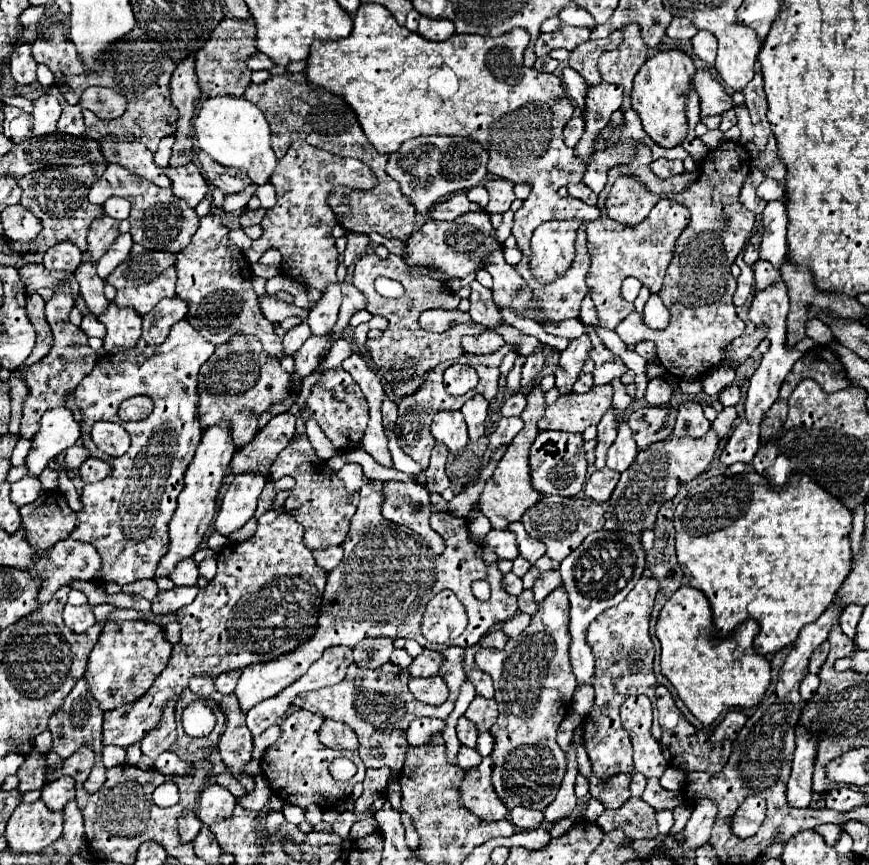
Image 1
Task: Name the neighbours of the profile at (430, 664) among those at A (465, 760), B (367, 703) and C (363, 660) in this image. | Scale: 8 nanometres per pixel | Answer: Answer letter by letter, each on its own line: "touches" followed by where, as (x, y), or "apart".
A: apart
B: touches (441, 664)
C: apart

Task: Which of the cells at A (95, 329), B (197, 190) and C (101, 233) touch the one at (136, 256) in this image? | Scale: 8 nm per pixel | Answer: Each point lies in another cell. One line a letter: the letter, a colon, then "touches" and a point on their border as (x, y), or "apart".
A: apart
B: apart
C: apart

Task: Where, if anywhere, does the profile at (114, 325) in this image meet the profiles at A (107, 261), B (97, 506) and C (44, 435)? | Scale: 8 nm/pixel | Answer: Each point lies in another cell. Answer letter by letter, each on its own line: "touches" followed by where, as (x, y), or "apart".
A: apart
B: touches (121, 350)
C: apart

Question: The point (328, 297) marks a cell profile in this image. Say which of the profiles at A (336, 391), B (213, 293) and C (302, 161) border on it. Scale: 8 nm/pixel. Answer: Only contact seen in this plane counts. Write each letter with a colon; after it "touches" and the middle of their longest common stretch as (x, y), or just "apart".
A: apart
B: apart
C: touches (329, 284)

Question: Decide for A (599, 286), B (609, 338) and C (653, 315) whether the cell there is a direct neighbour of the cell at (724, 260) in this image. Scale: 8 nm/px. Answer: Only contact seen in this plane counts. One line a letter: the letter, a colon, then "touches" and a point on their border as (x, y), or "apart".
A: touches (684, 227)
B: touches (620, 338)
C: touches (668, 312)

